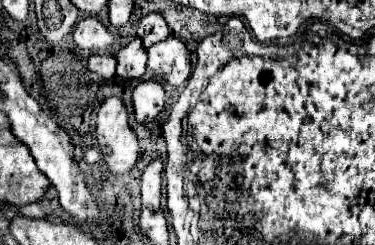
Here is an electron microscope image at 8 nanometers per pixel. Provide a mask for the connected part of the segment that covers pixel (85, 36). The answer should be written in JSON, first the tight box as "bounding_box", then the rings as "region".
{"bounding_box":[74,16,114,54],"region":[[[86,16],[74,28],[74,42],[82,50],[96,54],[96,52],[110,52],[114,38],[112,38],[110,30],[98,18]]]}

